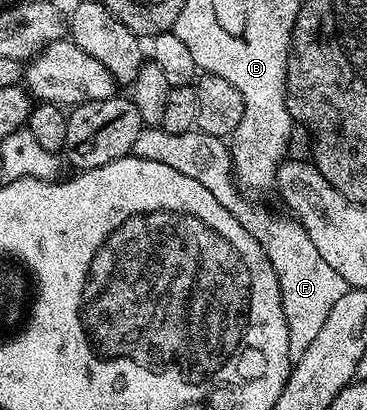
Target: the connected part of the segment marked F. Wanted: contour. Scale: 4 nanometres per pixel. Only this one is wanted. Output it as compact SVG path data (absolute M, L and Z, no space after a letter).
M145 126L142 133L138 133L138 141L134 141L132 154L137 159L159 161L161 165L170 165L170 169L178 169L178 173L186 173L186 177L194 177L194 181L204 186L214 201L218 201L218 205L222 205L222 209L226 209L226 213L230 213L230 217L234 217L234 221L238 221L238 225L242 225L242 229L246 229L246 233L250 233L250 237L262 245L278 277L290 353L293 357L306 353L306 345L310 345L318 329L322 329L322 321L326 321L334 301L338 301L338 297L342 297L342 293L350 288L342 277L338 277L338 273L334 273L334 269L330 269L330 265L326 265L326 261L322 261L303 225L297 223L295 218L283 219L280 215L271 215L266 208L251 203L248 200L251 198L236 182L229 144L210 133L193 129L171 135L161 126Z

